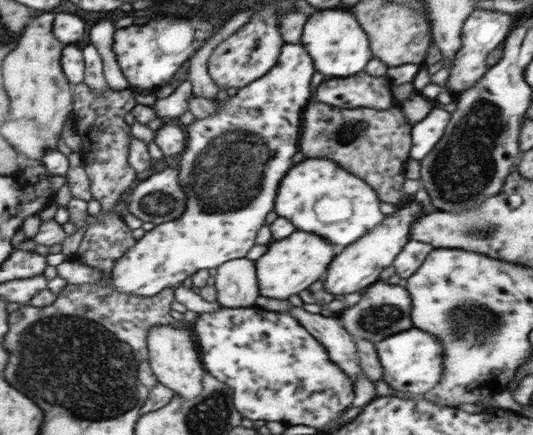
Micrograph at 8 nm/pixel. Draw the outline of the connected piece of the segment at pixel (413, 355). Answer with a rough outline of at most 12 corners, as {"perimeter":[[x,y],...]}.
{"perimeter":[[416,327],[375,344],[382,380],[423,394],[443,380],[443,343]]}

